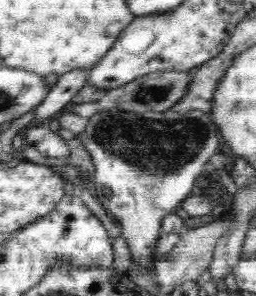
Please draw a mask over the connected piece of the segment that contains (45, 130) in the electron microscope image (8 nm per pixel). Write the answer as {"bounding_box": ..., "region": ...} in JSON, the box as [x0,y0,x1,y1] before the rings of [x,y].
{"bounding_box":[22,124,71,158],"region":[[[32,124],[22,132],[26,140],[24,145],[37,150],[43,156],[67,158],[71,154],[67,141],[45,124]]]}

